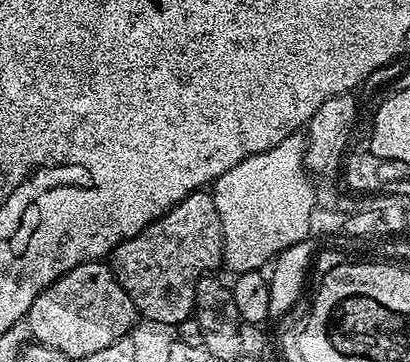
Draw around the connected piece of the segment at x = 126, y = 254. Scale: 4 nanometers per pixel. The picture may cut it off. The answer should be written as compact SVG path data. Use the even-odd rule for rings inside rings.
M208 191L193 192L167 214L163 214L155 222L148 224L143 231L131 239L124 240L111 253L111 267L115 278L127 290L131 302L137 307L144 319L155 322L182 324L190 319L195 312L195 286L199 278L213 274L223 264L223 245L221 243L221 223L219 210L215 210L215 202Z

